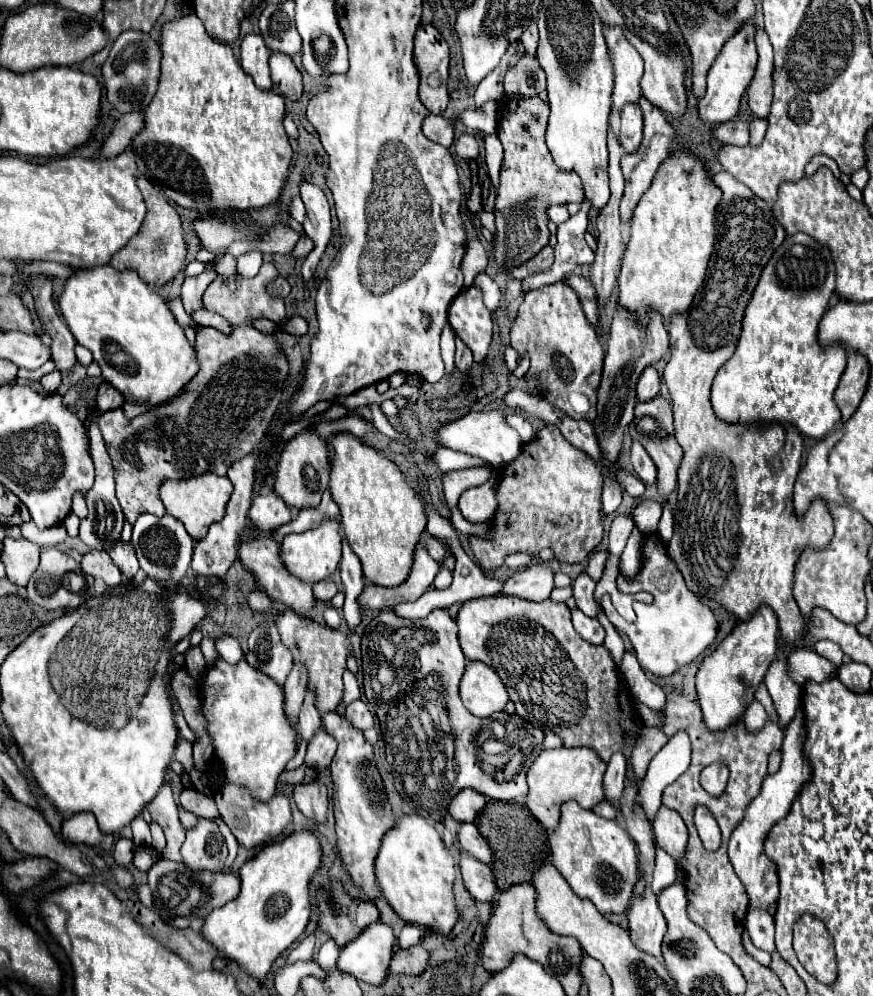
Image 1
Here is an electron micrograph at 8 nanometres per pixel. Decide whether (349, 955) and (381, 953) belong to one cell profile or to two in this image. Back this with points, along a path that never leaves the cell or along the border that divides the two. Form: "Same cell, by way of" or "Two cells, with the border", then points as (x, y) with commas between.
Same cell, by way of (365, 949)

